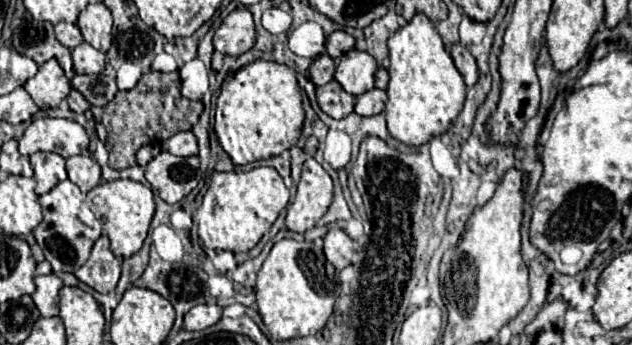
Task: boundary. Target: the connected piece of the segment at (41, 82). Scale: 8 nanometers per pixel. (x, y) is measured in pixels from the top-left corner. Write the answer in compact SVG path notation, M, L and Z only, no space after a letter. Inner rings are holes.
M47 60L39 66L39 72L25 82L25 90L39 108L57 108L71 92L71 84L57 60Z

